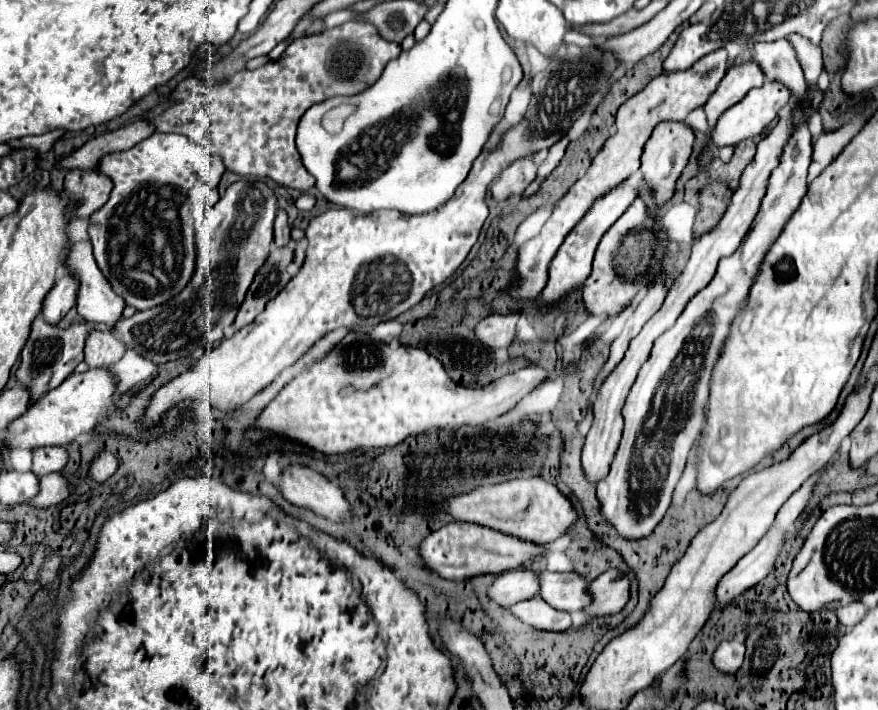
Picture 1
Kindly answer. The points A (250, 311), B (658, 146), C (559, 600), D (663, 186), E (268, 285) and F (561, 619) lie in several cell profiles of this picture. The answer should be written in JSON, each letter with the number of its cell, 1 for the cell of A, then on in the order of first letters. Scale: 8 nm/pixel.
{"A":1,"B":2,"C":3,"D":2,"E":1,"F":4}

